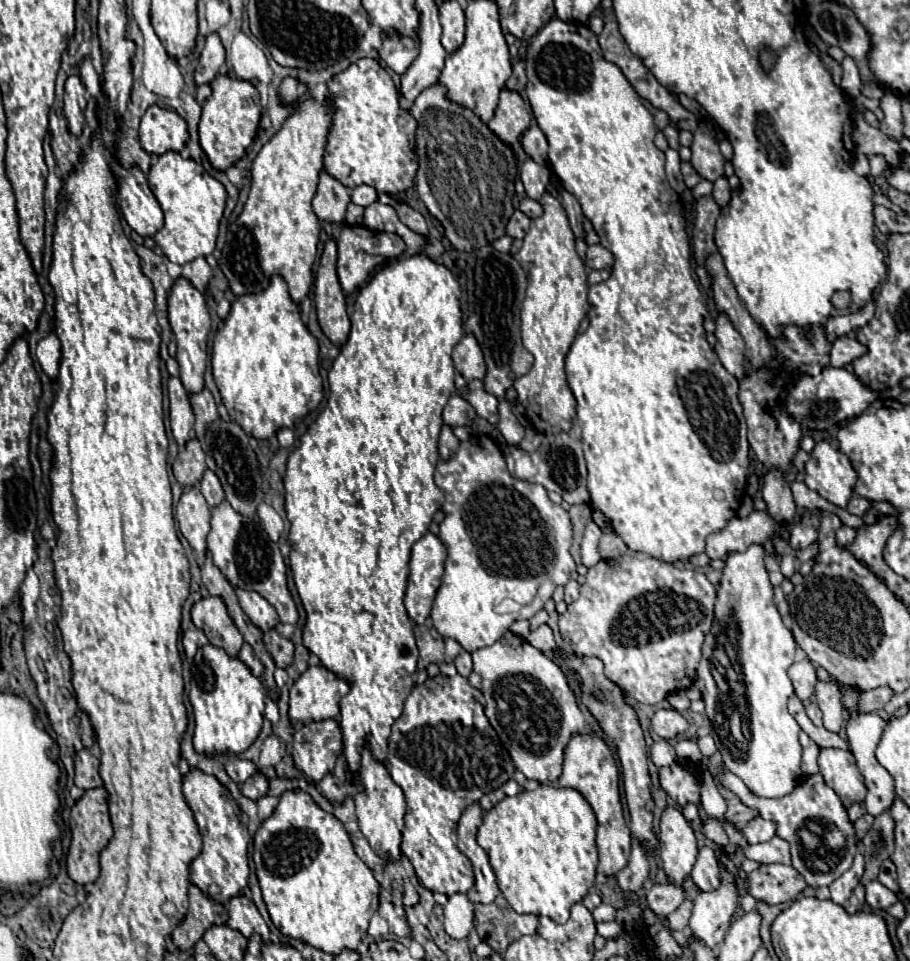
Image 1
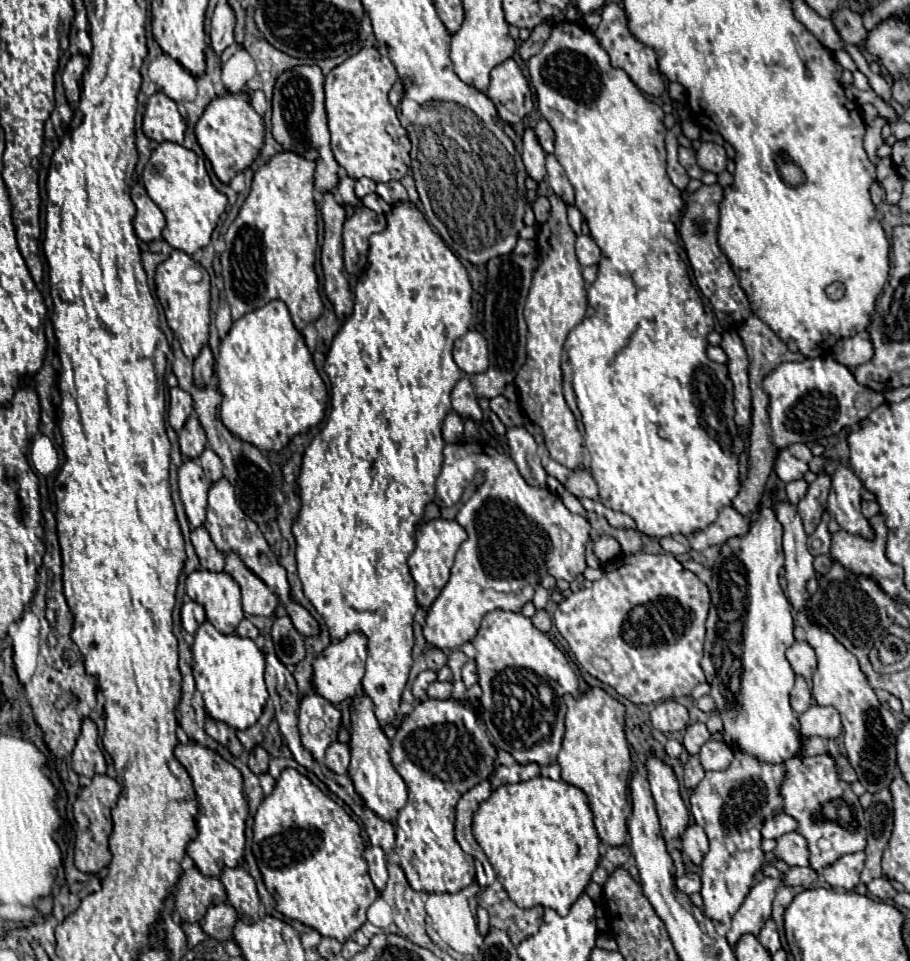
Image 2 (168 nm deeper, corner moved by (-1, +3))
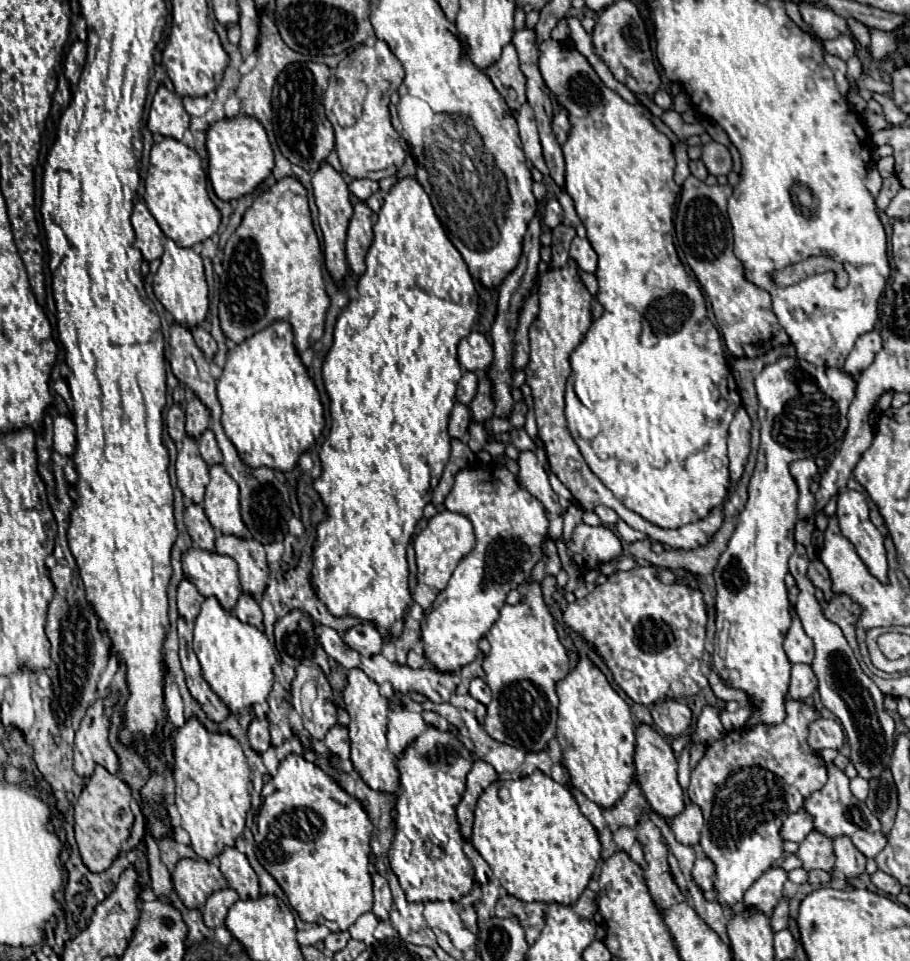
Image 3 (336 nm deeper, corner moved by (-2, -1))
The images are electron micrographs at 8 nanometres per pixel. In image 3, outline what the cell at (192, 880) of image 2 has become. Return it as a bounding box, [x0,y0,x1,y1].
[173,859,227,909]

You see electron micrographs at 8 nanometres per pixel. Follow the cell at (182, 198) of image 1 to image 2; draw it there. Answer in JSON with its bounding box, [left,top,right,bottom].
[142,141,228,255]

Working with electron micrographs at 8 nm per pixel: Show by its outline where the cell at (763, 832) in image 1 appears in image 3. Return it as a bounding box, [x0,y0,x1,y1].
[781,809,815,843]

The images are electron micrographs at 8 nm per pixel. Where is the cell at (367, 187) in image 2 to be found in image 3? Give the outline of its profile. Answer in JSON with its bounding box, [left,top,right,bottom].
[349,179,379,201]

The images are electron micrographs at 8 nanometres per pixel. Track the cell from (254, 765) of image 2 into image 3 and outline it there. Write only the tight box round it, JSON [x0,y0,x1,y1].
[247,715,271,753]

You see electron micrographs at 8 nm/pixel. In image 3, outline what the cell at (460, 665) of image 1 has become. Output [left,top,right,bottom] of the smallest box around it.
[469,679,491,705]

